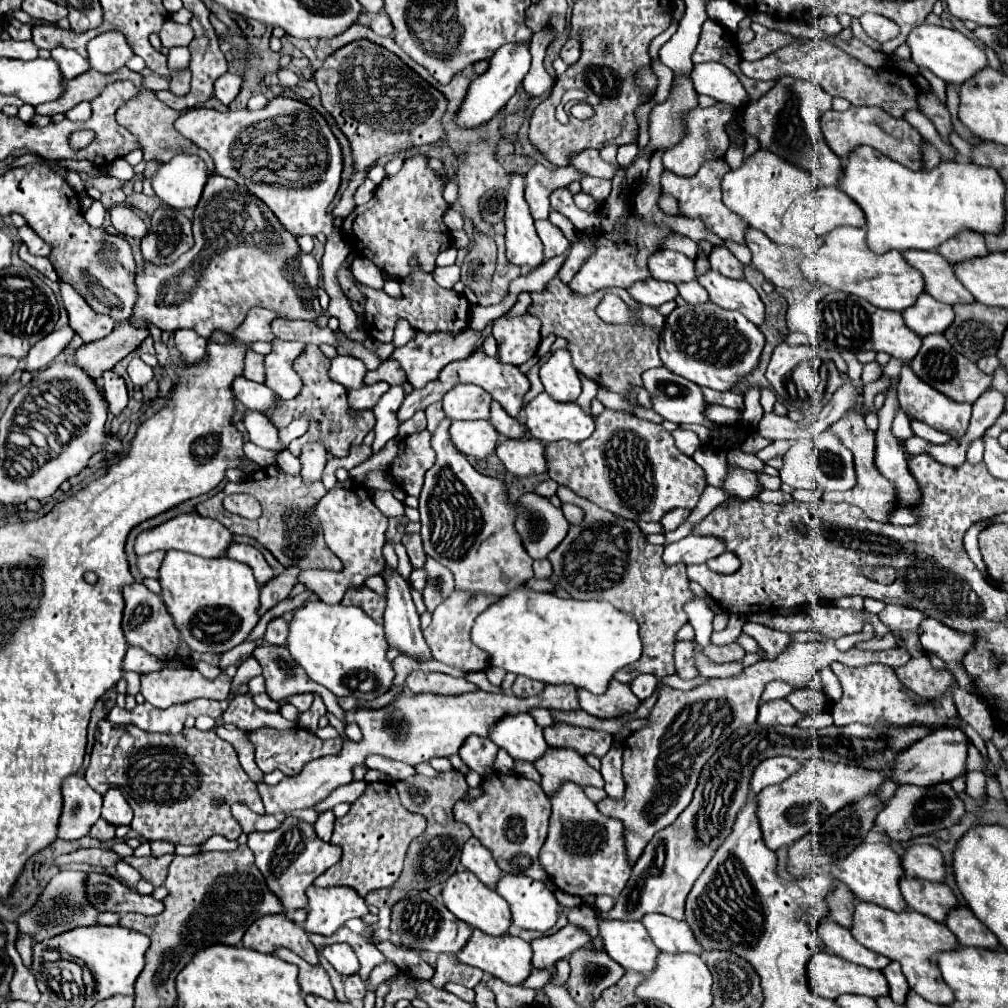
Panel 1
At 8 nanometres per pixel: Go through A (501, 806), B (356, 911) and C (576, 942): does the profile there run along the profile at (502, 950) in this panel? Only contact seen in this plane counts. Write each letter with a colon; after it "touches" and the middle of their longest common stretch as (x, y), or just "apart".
A: apart
B: apart
C: touches (532, 956)

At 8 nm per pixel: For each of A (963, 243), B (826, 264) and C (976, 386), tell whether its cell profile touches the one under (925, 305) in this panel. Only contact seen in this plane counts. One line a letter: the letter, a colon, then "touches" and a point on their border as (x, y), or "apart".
A: apart
B: touches (915, 303)
C: touches (932, 334)

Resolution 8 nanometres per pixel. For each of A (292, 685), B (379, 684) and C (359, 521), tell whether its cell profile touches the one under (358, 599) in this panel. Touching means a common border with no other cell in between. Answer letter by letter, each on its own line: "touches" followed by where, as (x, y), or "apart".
A: apart
B: touches (363, 611)
C: touches (351, 590)

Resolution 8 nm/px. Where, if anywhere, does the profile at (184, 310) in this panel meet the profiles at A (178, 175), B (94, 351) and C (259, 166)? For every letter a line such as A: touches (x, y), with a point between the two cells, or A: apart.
A: touches (202, 192)
B: touches (135, 323)
C: touches (260, 199)

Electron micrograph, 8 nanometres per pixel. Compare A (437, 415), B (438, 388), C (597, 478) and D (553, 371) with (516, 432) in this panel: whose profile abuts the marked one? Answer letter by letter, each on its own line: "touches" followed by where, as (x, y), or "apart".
A: apart
B: touches (504, 410)
C: apart
D: apart

